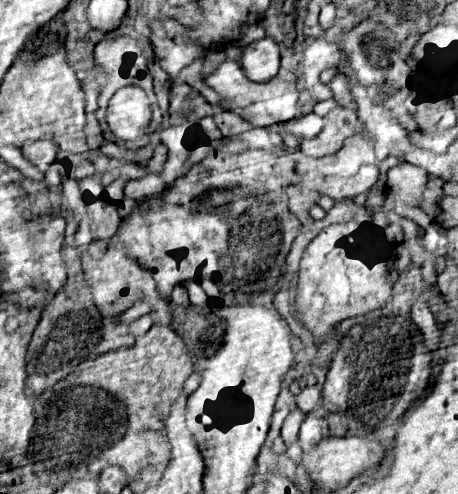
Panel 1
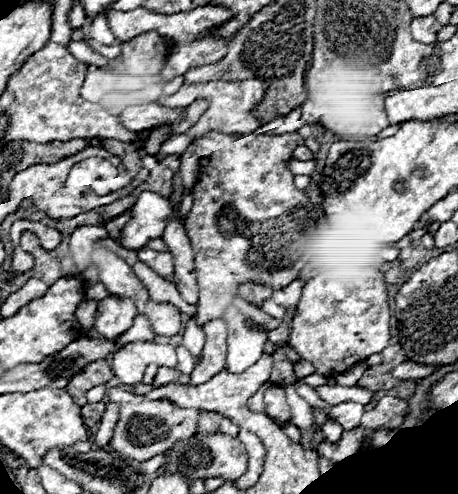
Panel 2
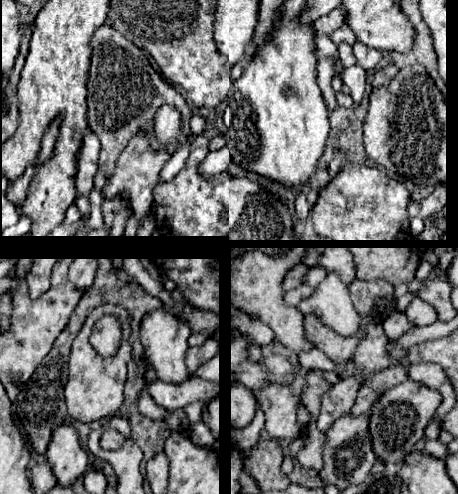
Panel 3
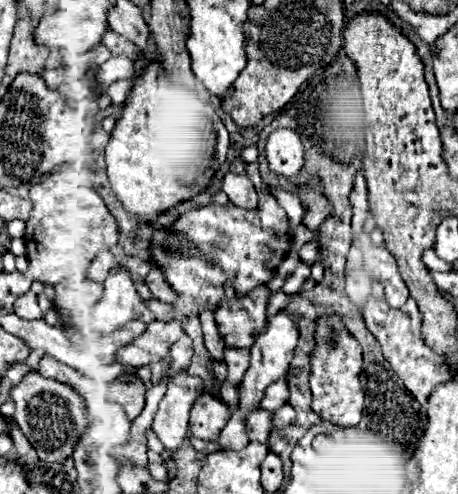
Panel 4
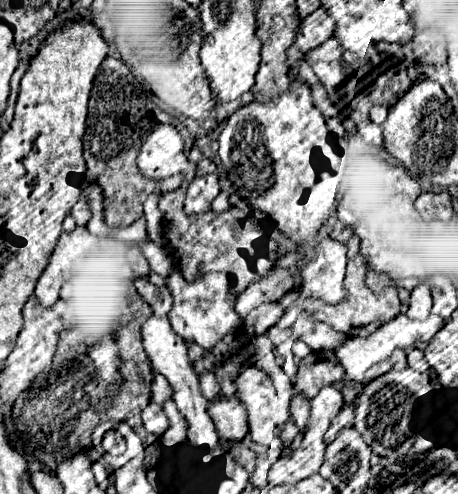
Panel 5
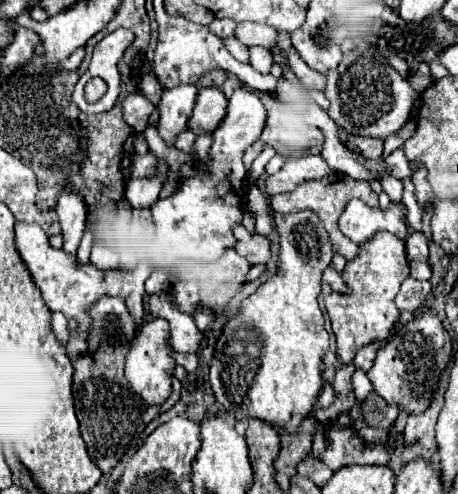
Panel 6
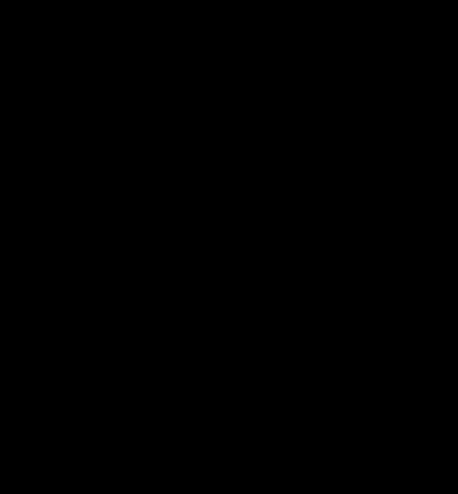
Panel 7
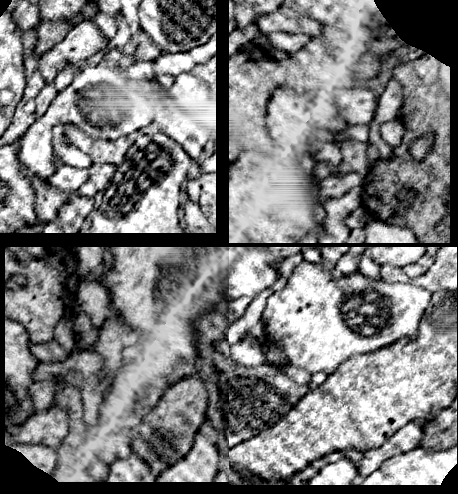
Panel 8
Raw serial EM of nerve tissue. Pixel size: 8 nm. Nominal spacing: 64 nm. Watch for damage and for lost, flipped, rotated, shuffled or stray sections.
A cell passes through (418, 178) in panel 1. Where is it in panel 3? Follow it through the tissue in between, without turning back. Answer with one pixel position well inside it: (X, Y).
(397, 325)

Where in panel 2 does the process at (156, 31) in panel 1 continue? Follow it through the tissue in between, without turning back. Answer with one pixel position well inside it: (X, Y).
(82, 241)

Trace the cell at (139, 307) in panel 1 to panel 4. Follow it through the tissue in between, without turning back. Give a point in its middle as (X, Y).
(286, 199)

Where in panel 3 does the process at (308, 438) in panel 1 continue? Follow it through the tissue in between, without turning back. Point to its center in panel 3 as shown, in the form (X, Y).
(368, 59)

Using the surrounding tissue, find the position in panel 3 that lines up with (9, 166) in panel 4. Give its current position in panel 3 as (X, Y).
(428, 167)

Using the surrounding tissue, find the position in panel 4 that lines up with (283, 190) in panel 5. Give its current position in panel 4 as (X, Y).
(163, 190)

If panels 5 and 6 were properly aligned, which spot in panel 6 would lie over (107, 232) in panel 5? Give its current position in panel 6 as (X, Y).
(94, 303)

